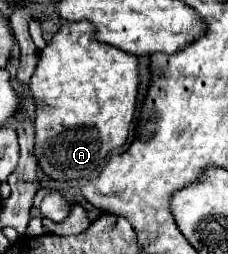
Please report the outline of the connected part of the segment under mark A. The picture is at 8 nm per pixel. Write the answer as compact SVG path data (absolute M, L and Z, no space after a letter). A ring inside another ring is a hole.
M88 21L64 23L54 33L52 41L38 53L38 67L30 79L30 93L36 101L34 157L38 169L54 181L90 179L104 167L106 161L102 159L128 139L138 95L138 59L132 53L96 41L94 27Z

